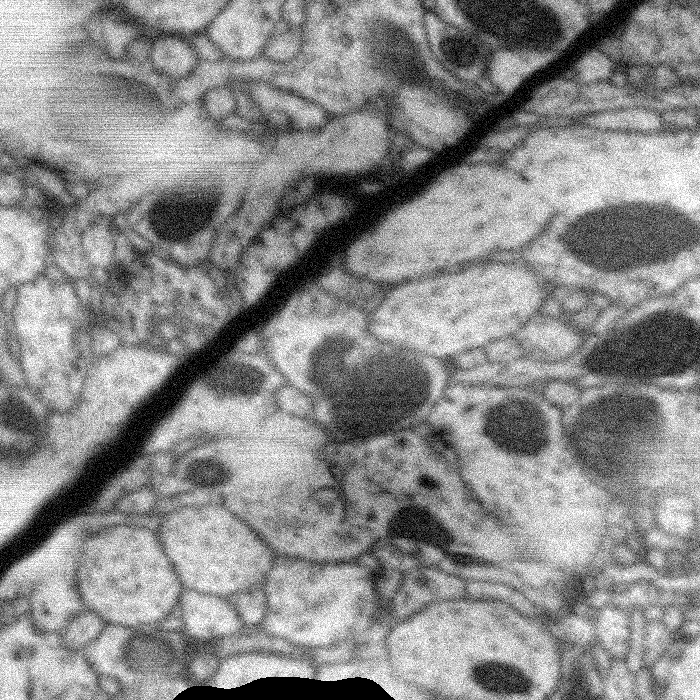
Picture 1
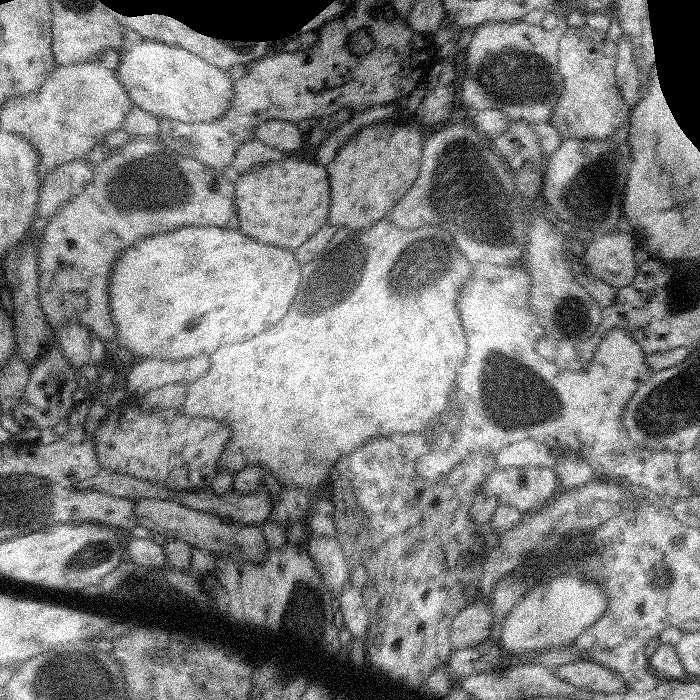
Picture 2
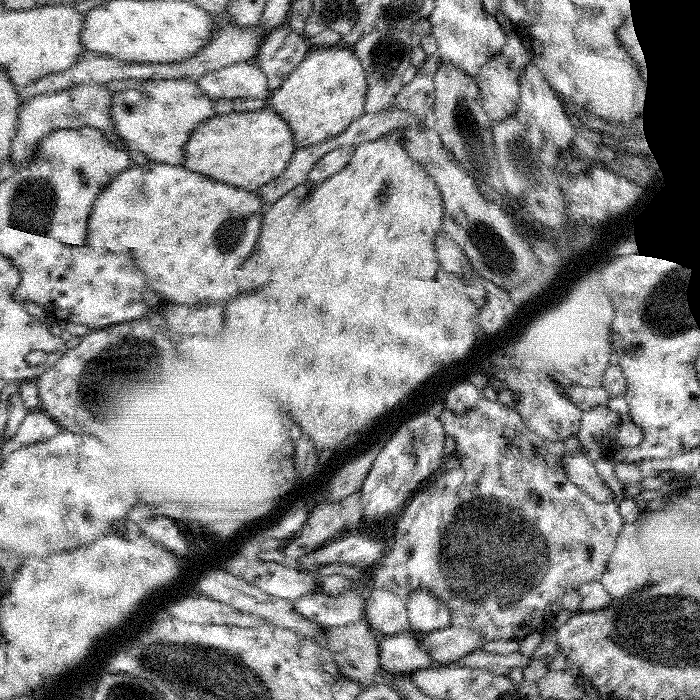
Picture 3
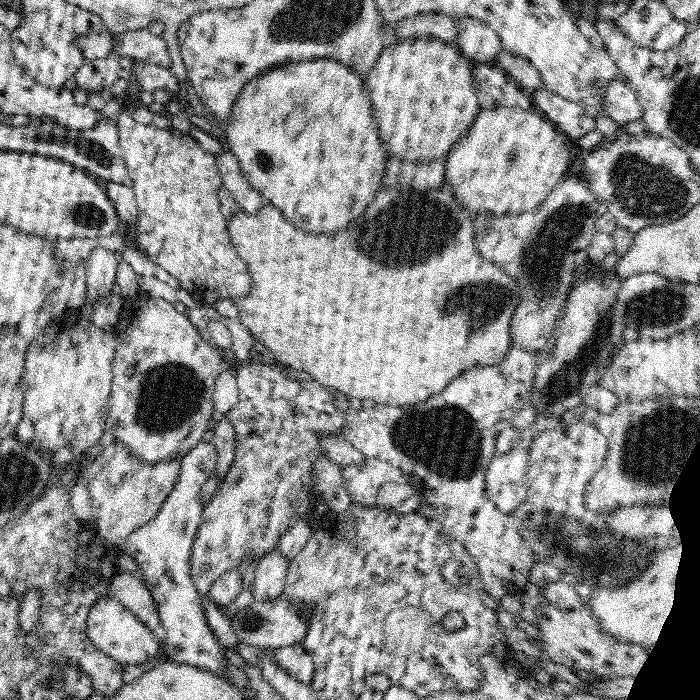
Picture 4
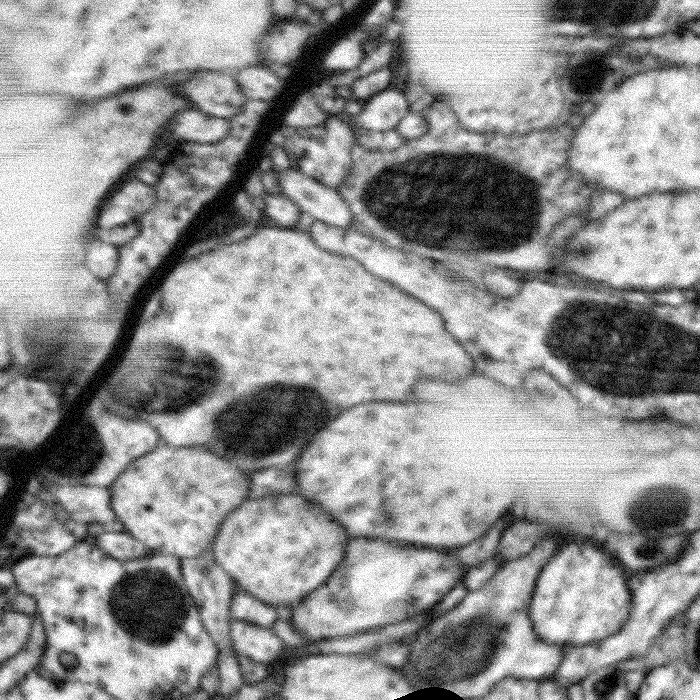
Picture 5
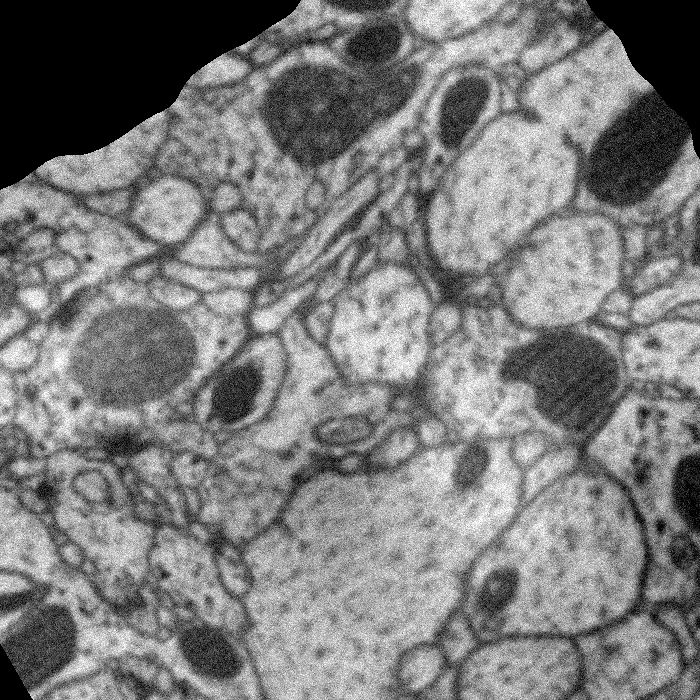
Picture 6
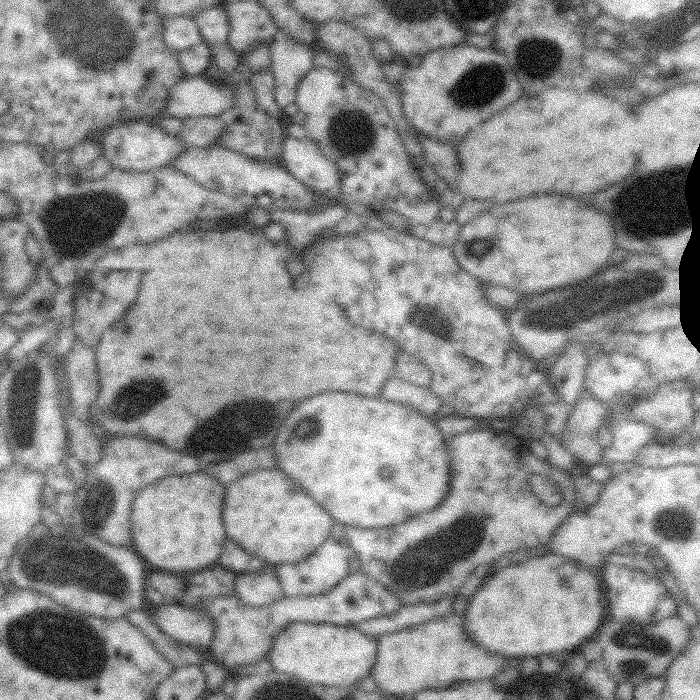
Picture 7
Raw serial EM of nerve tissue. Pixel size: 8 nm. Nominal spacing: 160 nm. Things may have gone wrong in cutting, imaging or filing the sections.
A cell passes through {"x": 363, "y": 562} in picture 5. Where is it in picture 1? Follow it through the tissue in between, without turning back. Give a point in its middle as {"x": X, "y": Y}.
{"x": 396, "y": 486}

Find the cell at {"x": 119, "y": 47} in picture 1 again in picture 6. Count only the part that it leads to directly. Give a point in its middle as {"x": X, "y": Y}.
{"x": 25, "y": 203}

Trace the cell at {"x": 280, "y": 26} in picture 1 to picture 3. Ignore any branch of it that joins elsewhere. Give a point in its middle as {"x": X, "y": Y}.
{"x": 354, "y": 646}

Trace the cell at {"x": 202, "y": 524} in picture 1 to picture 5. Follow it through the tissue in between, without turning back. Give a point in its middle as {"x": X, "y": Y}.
{"x": 277, "y": 551}

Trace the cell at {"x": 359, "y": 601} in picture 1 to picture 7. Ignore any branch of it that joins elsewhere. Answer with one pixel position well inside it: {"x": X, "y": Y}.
{"x": 326, "y": 568}

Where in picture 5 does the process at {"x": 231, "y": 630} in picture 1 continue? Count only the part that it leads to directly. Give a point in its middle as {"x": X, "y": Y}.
{"x": 262, "y": 645}

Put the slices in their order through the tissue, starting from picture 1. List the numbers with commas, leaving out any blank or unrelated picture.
1, 6, 3, 7, 4, 2, 5

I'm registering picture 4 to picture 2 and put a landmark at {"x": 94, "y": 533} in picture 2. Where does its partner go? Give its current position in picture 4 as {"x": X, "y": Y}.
{"x": 83, "y": 198}

